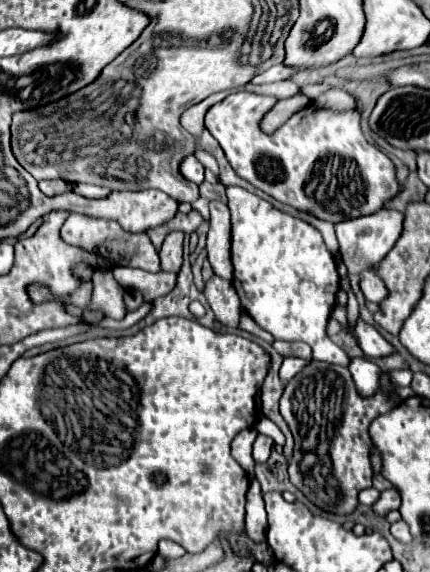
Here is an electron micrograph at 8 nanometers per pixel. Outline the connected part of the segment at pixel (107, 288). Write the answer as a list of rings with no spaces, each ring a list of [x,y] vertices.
[[[94,271],[91,281],[92,301],[85,311],[101,311],[106,317],[122,320],[127,314],[124,304],[125,290],[114,279],[112,271]]]

